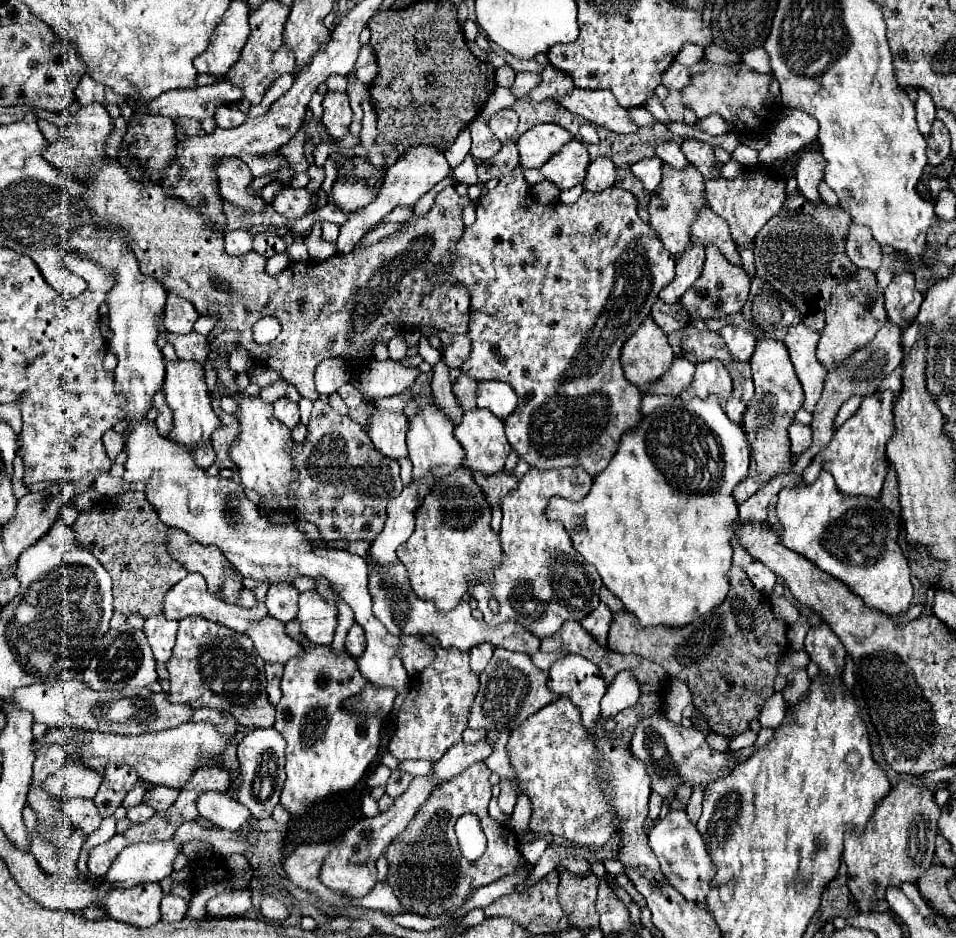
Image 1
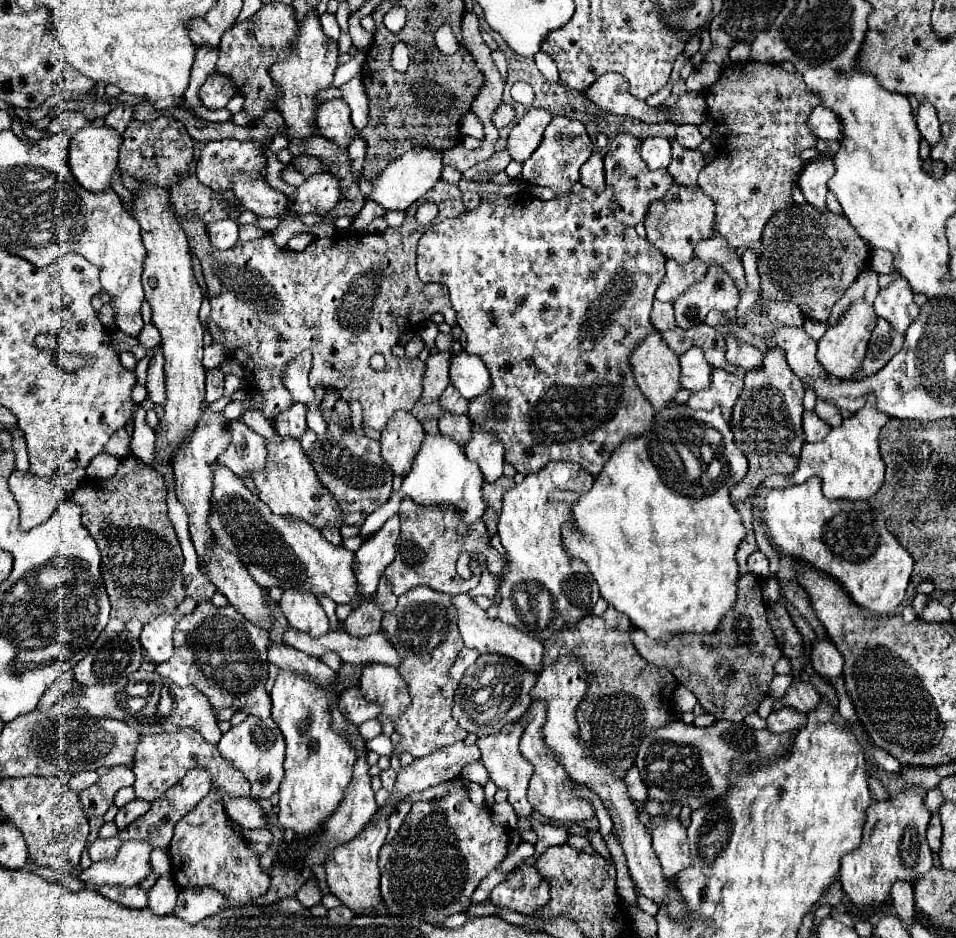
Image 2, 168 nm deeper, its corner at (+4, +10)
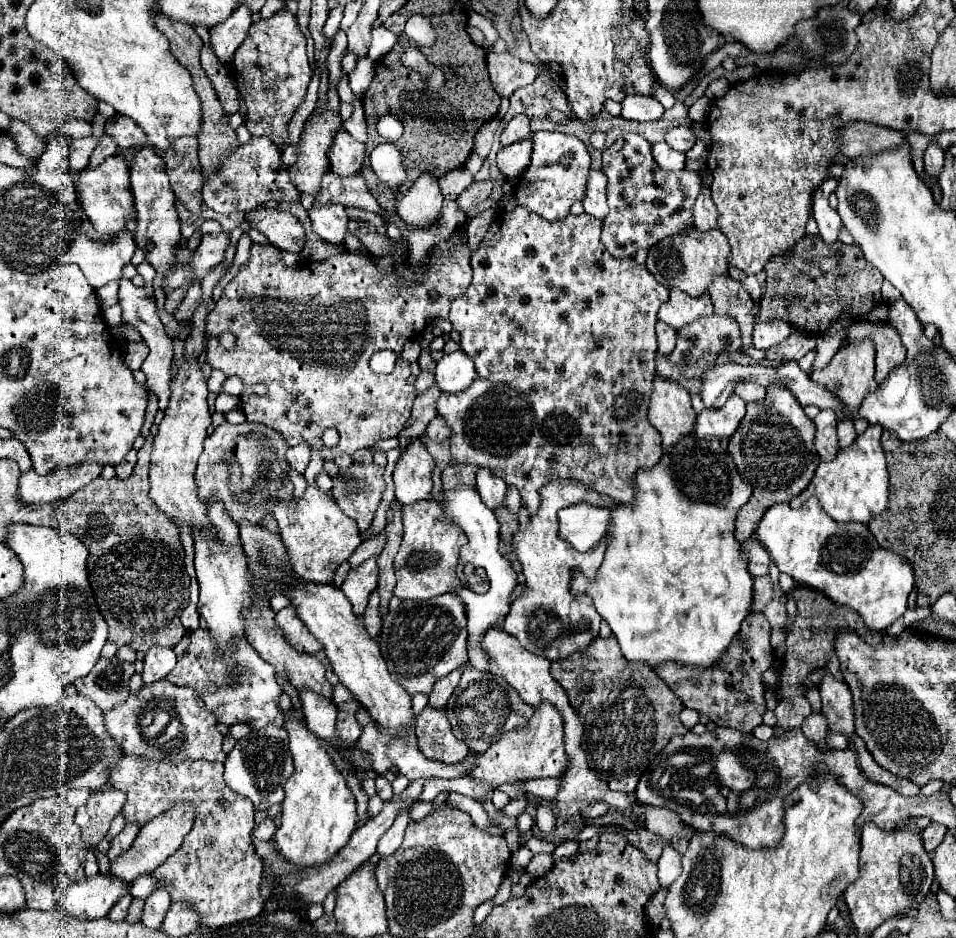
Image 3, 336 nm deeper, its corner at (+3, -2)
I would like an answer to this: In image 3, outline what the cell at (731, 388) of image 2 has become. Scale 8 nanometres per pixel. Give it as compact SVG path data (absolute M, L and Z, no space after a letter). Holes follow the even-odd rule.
M731 395L721 409L703 411L697 415L695 435L699 439L729 439L743 417L745 417L743 399Z

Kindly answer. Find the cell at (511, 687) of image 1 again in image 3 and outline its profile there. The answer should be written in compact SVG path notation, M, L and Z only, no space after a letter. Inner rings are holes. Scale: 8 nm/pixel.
M471 663L461 665L459 685L447 701L447 719L451 723L453 735L471 751L487 751L489 745L497 741L497 735L517 727L525 727L531 715L533 707L527 707L517 691L513 691L513 687L505 683L505 679L497 679L497 675L493 673L481 673Z

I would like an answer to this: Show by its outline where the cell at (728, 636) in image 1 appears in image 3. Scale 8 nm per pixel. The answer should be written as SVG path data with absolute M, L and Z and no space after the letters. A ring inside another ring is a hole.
M751 613L743 625L739 635L733 639L727 653L723 653L719 665L715 669L705 669L705 675L697 667L687 667L681 663L665 663L655 671L659 677L675 691L675 695L685 703L685 707L695 709L707 715L719 727L733 727L749 735L753 727L761 725L761 717L765 713L765 685L763 673L773 663L773 649L769 643L771 625L763 613Z

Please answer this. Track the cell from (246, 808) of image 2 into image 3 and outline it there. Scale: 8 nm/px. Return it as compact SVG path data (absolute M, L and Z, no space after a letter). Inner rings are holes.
M265 819L263 823L259 823L255 829L253 829L253 837L255 839L261 839L261 841L271 841L273 839L273 835L275 835L275 823L273 823L273 819Z

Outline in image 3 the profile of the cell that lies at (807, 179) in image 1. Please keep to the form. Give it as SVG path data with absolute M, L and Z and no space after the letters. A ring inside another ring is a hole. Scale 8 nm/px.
M829 177L819 185L819 189L813 195L813 217L819 225L819 235L825 243L835 243L839 231L843 229L839 213L829 205L829 195L835 191L835 187L837 187L837 179Z

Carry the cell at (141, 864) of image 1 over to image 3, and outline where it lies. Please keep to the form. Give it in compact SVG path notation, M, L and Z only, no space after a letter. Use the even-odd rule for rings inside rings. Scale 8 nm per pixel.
M95 875L73 883L59 901L59 909L75 919L91 921L105 917L107 911L125 895L127 883L115 875Z

